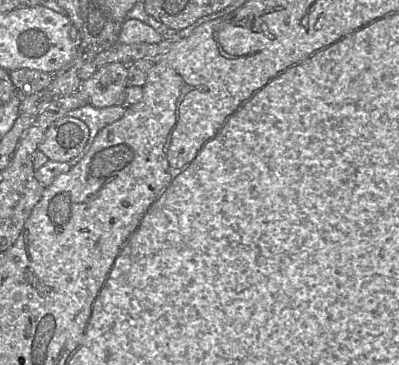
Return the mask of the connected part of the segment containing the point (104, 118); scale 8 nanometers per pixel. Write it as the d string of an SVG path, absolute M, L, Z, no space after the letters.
M84 105L78 109L66 113L66 117L73 117L84 122L89 128L89 138L81 150L81 153L88 153L98 132L107 125L121 119L126 112L126 108L114 105L105 108L95 108L91 105Z

